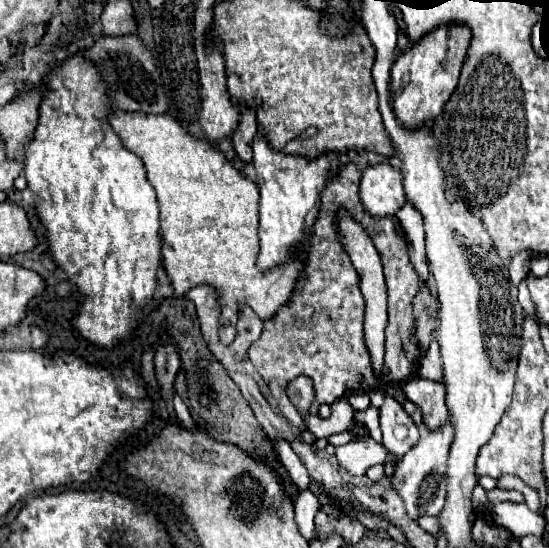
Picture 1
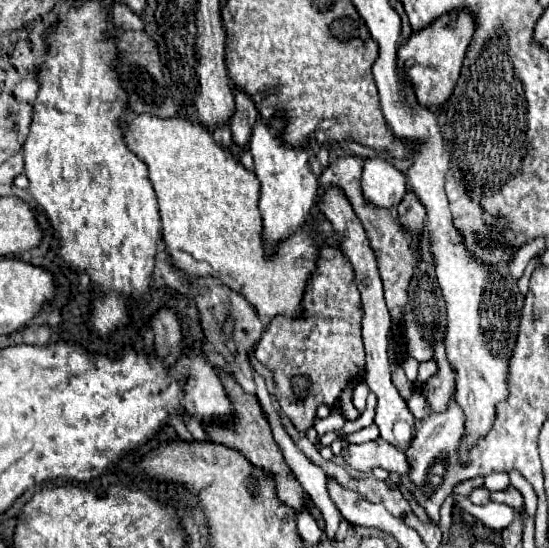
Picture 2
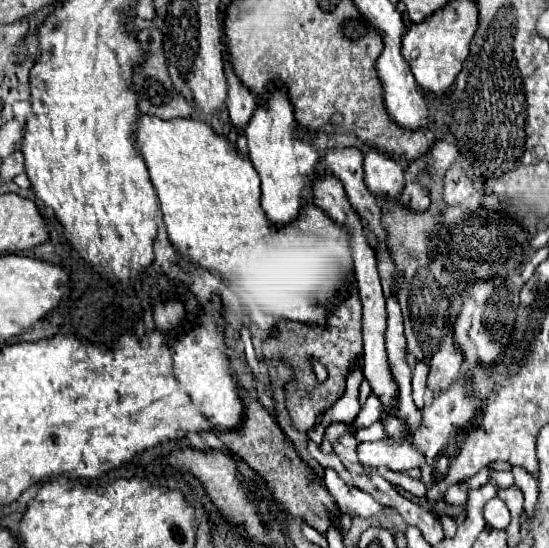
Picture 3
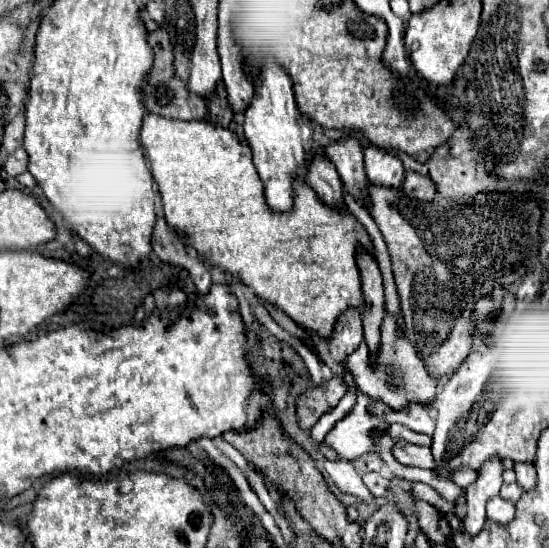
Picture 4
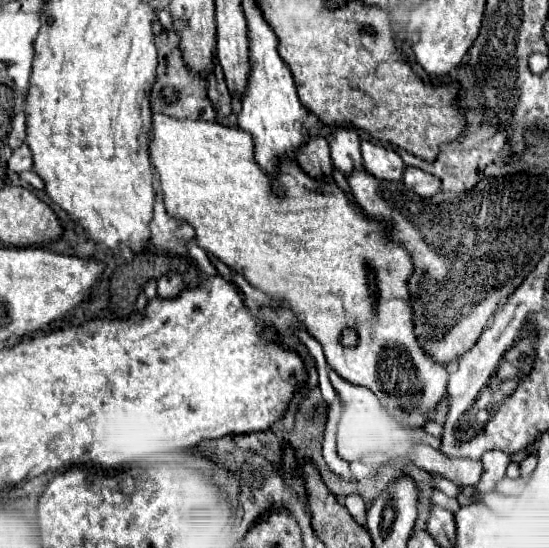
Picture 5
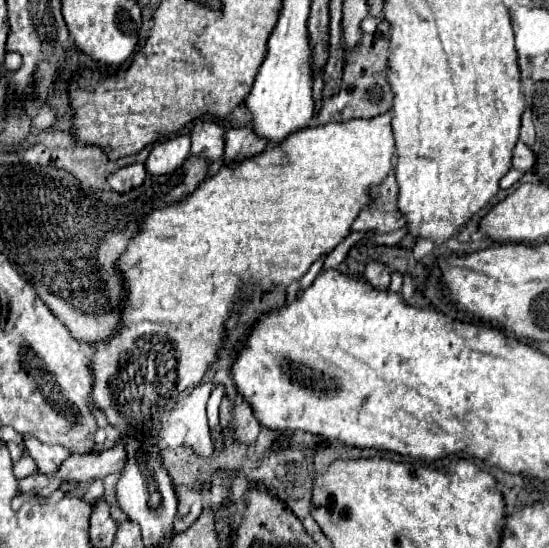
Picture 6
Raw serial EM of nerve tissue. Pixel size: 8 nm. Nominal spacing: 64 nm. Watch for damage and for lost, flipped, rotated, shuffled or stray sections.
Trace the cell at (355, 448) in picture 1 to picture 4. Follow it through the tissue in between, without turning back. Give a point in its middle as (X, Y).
(413, 456)

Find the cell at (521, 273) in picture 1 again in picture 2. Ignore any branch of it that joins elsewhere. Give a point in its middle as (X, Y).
(523, 257)

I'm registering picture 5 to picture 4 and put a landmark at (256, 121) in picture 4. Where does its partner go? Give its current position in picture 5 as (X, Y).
(256, 121)

